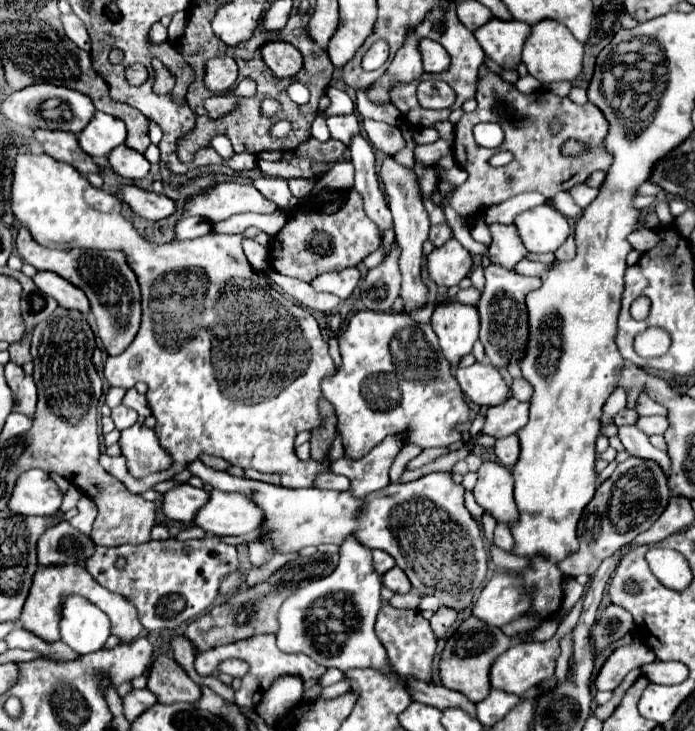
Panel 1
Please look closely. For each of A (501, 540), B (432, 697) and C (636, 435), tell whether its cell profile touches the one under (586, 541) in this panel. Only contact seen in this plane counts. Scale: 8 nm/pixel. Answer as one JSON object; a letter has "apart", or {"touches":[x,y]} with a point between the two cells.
{"A":"apart","B":"apart","C":{"touches":[651,459]}}

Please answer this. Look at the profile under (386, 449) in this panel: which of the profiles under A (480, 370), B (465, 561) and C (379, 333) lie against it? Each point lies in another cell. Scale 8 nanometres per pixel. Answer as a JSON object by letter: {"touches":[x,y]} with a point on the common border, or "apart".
{"A":"apart","B":{"touches":[368,493]},"C":{"touches":[378,443]}}

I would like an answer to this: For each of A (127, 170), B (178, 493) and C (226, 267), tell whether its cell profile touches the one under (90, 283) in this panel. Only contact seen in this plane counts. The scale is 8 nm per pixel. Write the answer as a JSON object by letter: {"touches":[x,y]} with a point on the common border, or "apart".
{"A":"apart","B":"apart","C":{"touches":[101,249]}}

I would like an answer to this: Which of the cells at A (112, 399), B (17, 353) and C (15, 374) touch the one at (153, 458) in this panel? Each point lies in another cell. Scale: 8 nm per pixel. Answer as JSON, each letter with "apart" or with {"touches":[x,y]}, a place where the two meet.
{"A":"apart","B":"apart","C":"apart"}

